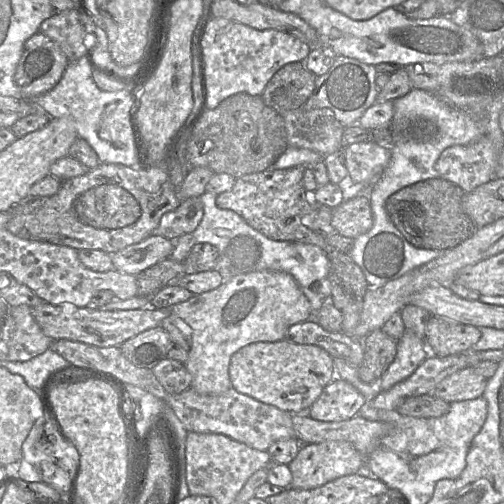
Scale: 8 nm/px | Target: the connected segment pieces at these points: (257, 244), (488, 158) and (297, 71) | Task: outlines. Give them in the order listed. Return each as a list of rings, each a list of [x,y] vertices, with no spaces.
[[[207,191],[200,196],[204,214],[200,224],[192,233],[197,243],[209,243],[218,249],[219,260],[215,270],[223,277],[223,283],[234,276],[255,271],[271,270],[288,273],[304,287],[307,284],[313,289],[317,287],[315,296],[312,294],[306,296],[313,309],[313,315],[307,320],[316,322],[315,312],[322,307],[332,291],[331,265],[324,251],[313,244],[272,240],[248,225],[235,211],[218,208],[216,197],[216,194]]]
[[[488,138],[450,146],[439,156],[435,169],[439,178],[452,182],[467,193],[495,179],[501,151]]]
[[[292,62],[279,69],[266,85],[261,98],[279,113],[302,107],[312,95],[316,76],[304,62]]]

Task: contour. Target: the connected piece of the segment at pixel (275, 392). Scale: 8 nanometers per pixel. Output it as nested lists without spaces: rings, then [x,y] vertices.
[[[283,339],[277,342],[256,342],[241,348],[231,357],[229,365],[229,376],[232,387],[237,392],[248,395],[260,402],[275,406],[283,411],[288,411],[293,414],[293,413],[306,413],[310,409],[310,407],[314,404],[314,402],[321,396],[325,387],[336,378],[336,372],[333,357],[321,347],[316,345],[290,343],[285,339]]]

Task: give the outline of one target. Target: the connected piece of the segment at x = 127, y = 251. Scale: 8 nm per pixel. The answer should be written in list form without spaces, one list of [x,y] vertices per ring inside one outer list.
[[[153,233],[136,244],[109,253],[114,270],[136,276],[169,257],[174,249],[174,241]]]

